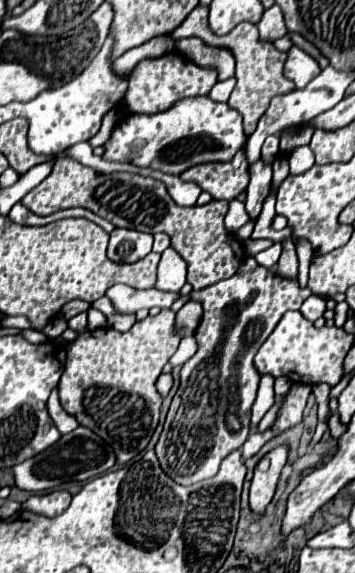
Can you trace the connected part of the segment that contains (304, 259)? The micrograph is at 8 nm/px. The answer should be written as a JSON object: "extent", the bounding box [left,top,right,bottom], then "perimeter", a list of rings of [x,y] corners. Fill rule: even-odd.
{"extent":[296,239,313,287],"perimeter":[[[301,239],[301,241],[296,244],[296,252],[299,261],[298,282],[301,287],[305,287],[308,282],[309,266],[313,256],[311,244],[305,241],[305,239]]]}

